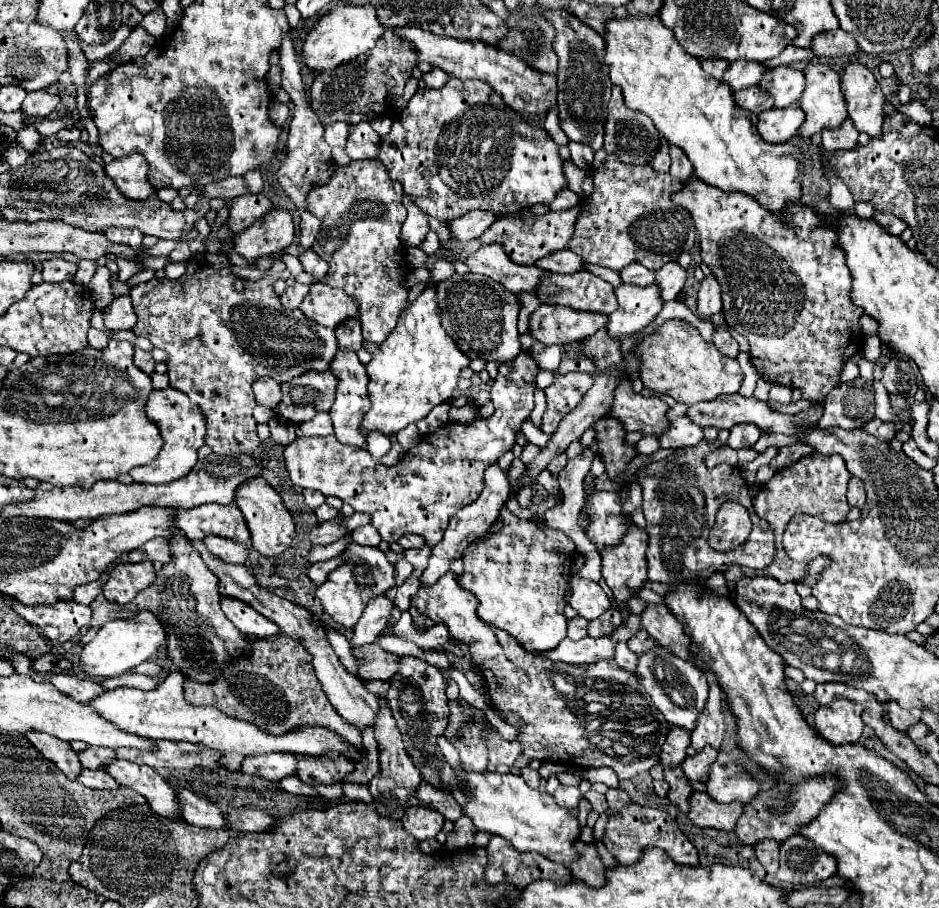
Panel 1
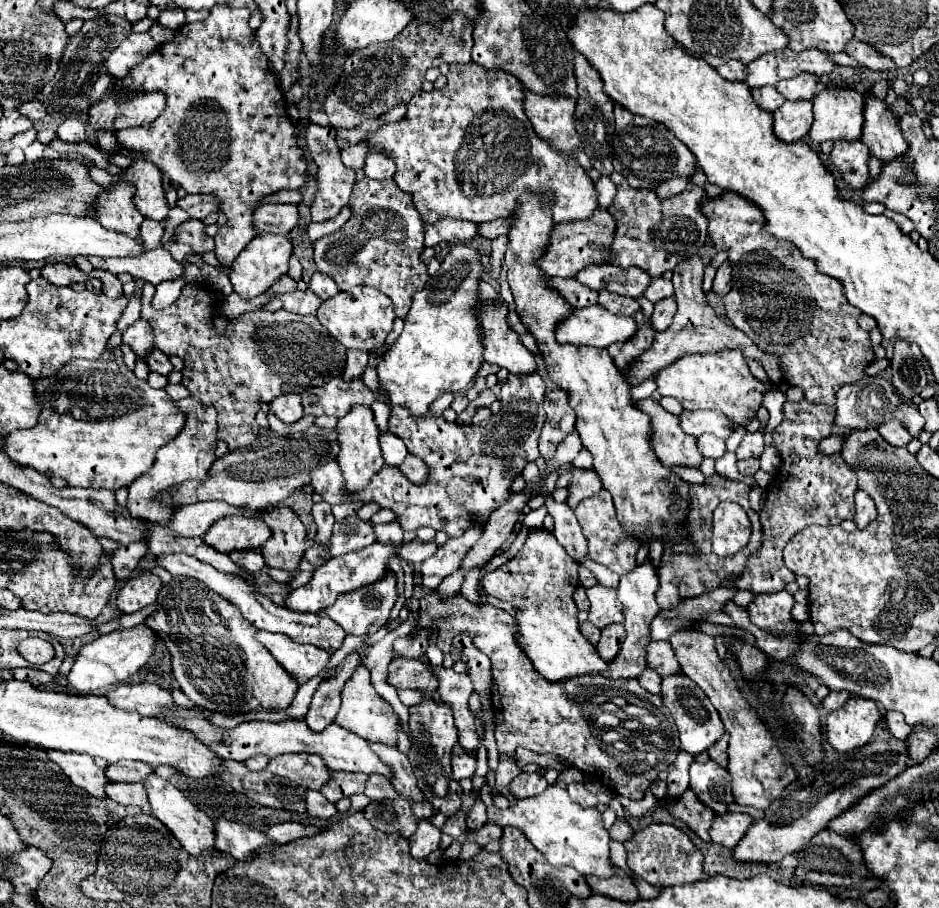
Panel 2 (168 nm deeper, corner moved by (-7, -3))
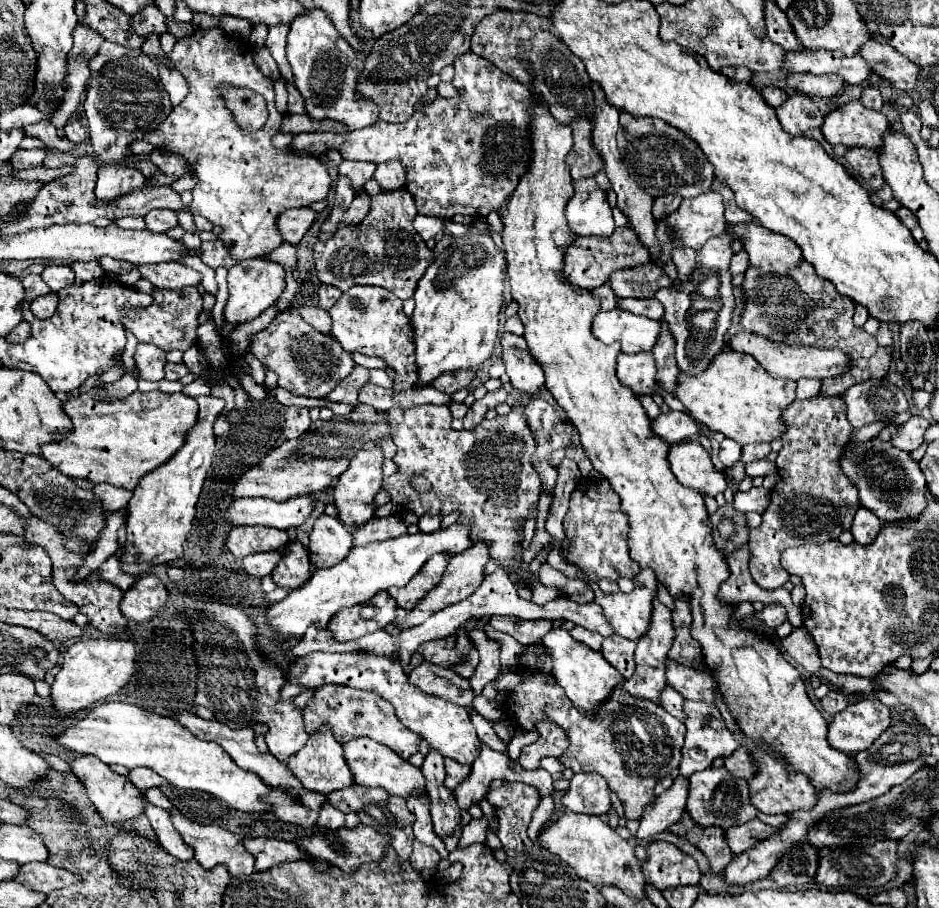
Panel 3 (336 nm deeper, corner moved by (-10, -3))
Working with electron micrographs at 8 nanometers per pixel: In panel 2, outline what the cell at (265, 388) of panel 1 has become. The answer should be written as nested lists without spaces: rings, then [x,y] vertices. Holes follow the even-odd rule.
[[[282,394],[270,404],[270,408],[284,424],[294,424],[304,416],[304,408],[298,394]]]

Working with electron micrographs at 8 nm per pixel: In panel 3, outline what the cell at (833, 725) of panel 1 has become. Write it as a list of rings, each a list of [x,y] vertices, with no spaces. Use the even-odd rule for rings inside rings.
[[[863,698],[851,702],[843,712],[835,714],[829,724],[827,740],[833,748],[855,754],[867,750],[883,730],[891,724],[891,710],[877,698]]]

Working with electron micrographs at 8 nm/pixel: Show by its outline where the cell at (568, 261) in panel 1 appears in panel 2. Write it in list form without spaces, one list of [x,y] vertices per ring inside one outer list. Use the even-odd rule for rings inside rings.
[[[592,266],[592,270],[580,270],[576,280],[592,290],[608,290],[620,296],[638,298],[650,286],[652,278],[642,268],[620,268],[620,266]]]

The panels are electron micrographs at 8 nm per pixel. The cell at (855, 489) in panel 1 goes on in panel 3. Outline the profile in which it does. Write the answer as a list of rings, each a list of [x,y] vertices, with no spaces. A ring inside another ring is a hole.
[[[857,510],[853,526],[851,526],[851,534],[855,538],[855,542],[859,544],[867,544],[873,542],[875,536],[881,530],[881,522],[879,518],[875,518],[875,514],[871,514],[871,510]]]

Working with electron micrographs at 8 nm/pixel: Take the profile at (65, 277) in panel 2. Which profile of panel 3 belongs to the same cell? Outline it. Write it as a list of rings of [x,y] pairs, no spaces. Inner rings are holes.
[[[47,266],[41,274],[41,278],[45,280],[45,284],[57,292],[57,290],[63,290],[63,288],[69,288],[75,284],[75,274],[69,266]]]

